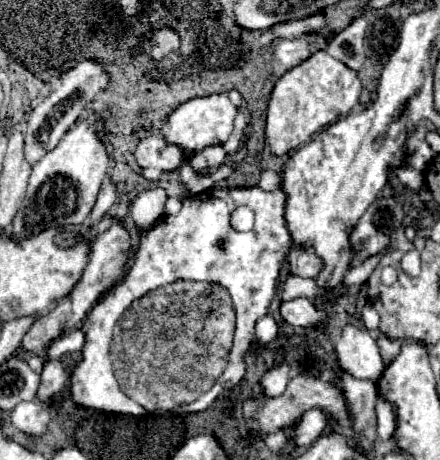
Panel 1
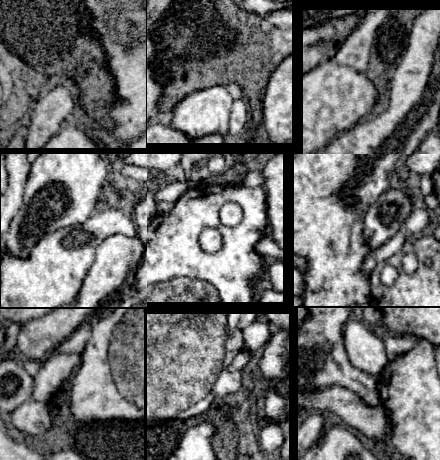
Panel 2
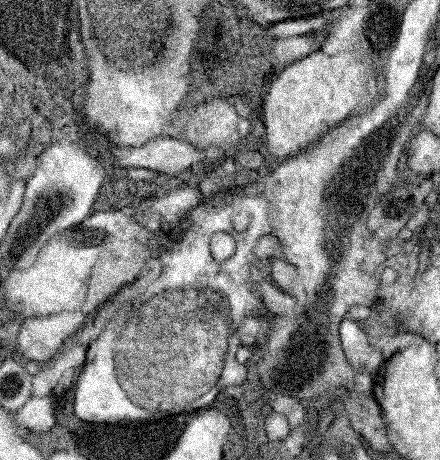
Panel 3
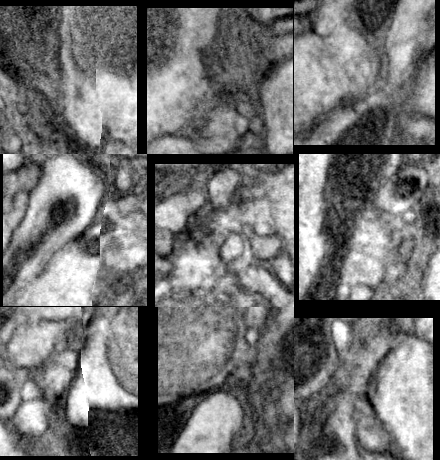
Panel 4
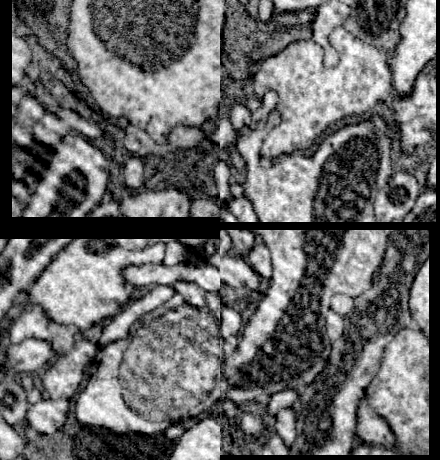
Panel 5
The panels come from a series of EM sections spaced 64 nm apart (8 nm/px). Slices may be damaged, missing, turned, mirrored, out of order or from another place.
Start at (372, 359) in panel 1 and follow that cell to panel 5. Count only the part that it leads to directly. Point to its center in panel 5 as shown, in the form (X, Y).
(334, 324)

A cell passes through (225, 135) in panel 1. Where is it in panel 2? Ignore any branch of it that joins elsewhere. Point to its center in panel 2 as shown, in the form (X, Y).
(208, 112)

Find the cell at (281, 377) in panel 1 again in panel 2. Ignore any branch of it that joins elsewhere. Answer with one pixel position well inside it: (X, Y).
(276, 406)

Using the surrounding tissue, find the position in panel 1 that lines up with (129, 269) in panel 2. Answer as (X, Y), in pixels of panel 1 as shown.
(129, 269)

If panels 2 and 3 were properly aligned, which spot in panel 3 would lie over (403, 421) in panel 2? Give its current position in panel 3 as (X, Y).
(399, 420)

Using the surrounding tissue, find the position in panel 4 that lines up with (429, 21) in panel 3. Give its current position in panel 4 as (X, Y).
(423, 2)

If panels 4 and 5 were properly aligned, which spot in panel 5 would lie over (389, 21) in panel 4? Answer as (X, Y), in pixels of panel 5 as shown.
(391, 32)

